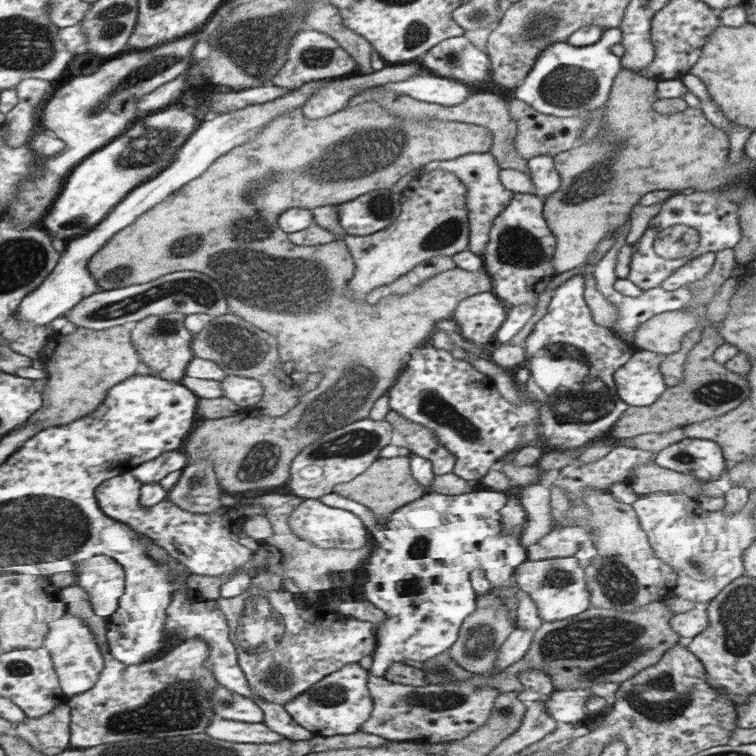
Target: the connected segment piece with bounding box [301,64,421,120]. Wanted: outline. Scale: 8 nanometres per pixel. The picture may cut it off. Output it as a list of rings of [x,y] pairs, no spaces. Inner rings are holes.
[[[403,64],[403,66],[393,66],[393,68],[383,68],[373,74],[357,74],[353,78],[343,78],[343,80],[329,80],[325,88],[319,90],[319,94],[311,96],[305,106],[301,106],[301,112],[307,120],[319,120],[325,116],[331,116],[335,112],[341,112],[345,102],[353,96],[357,96],[357,90],[363,92],[365,88],[381,86],[387,82],[399,82],[405,80],[411,74],[421,74],[421,68],[415,64]]]

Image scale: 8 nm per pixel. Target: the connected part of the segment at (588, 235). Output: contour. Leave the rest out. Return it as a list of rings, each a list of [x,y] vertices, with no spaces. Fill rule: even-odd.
[[[621,68],[611,86],[609,100],[603,106],[605,112],[601,116],[599,134],[589,142],[583,142],[577,148],[553,158],[555,172],[561,180],[561,190],[547,198],[543,208],[547,226],[551,228],[553,236],[557,236],[553,256],[557,274],[579,274],[585,278],[583,296],[593,322],[613,332],[619,312],[609,300],[605,300],[605,296],[601,296],[593,276],[595,264],[589,262],[593,254],[597,254],[597,246],[601,246],[605,238],[613,238],[613,234],[629,220],[629,214],[637,202],[649,192],[687,192],[683,188],[693,188],[691,192],[719,192],[729,186],[729,182],[735,182],[737,178],[755,170],[753,160],[747,156],[743,156],[733,168],[725,168],[729,158],[727,132],[713,126],[699,106],[695,110],[687,108],[685,112],[671,116],[651,112],[651,104],[657,100],[655,90],[657,80]],[[633,174],[639,174],[637,184],[633,182]]]

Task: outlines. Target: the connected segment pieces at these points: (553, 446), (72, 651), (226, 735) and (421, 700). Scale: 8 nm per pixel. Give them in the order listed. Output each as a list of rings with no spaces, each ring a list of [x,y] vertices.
[[[435,348],[413,350],[387,396],[391,412],[397,412],[411,424],[429,428],[433,432],[431,440],[455,456],[453,474],[457,478],[479,482],[505,456],[535,442],[541,442],[543,454],[567,452],[561,448],[561,438],[545,438],[541,432],[541,406],[533,398],[521,396],[519,402],[509,402],[467,360],[455,360],[449,354]]]
[[[65,612],[59,620],[49,622],[49,632],[47,632],[47,640],[43,640],[43,648],[51,652],[57,668],[57,676],[61,678],[61,688],[69,698],[77,694],[85,694],[93,690],[97,682],[101,682],[101,676],[105,674],[105,660],[101,652],[101,644],[97,644],[97,634],[89,626],[87,618],[83,620],[79,616]]]
[[[215,720],[209,730],[209,736],[217,740],[249,744],[249,746],[263,746],[263,744],[279,744],[279,742],[293,742],[279,732],[269,730],[265,724],[249,724],[249,722],[235,722],[235,720]]]
[[[369,674],[369,692],[373,698],[373,714],[369,722],[361,726],[361,734],[375,734],[389,742],[413,742],[413,744],[439,744],[455,742],[477,728],[485,726],[497,692],[491,688],[479,688],[485,684],[487,674],[463,682],[461,686],[403,686]]]

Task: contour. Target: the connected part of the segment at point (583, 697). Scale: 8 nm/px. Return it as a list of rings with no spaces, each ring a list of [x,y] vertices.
[[[565,688],[565,692],[551,692],[551,696],[547,696],[545,708],[547,714],[559,724],[579,724],[587,716],[587,702],[593,696],[595,694],[589,690]]]

